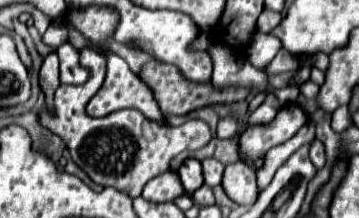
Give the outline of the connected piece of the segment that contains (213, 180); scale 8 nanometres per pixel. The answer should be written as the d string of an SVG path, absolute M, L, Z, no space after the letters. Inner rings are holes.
M205 159L203 163L203 177L205 177L205 185L207 187L217 187L221 183L221 175L223 175L223 163L219 163L217 159Z

